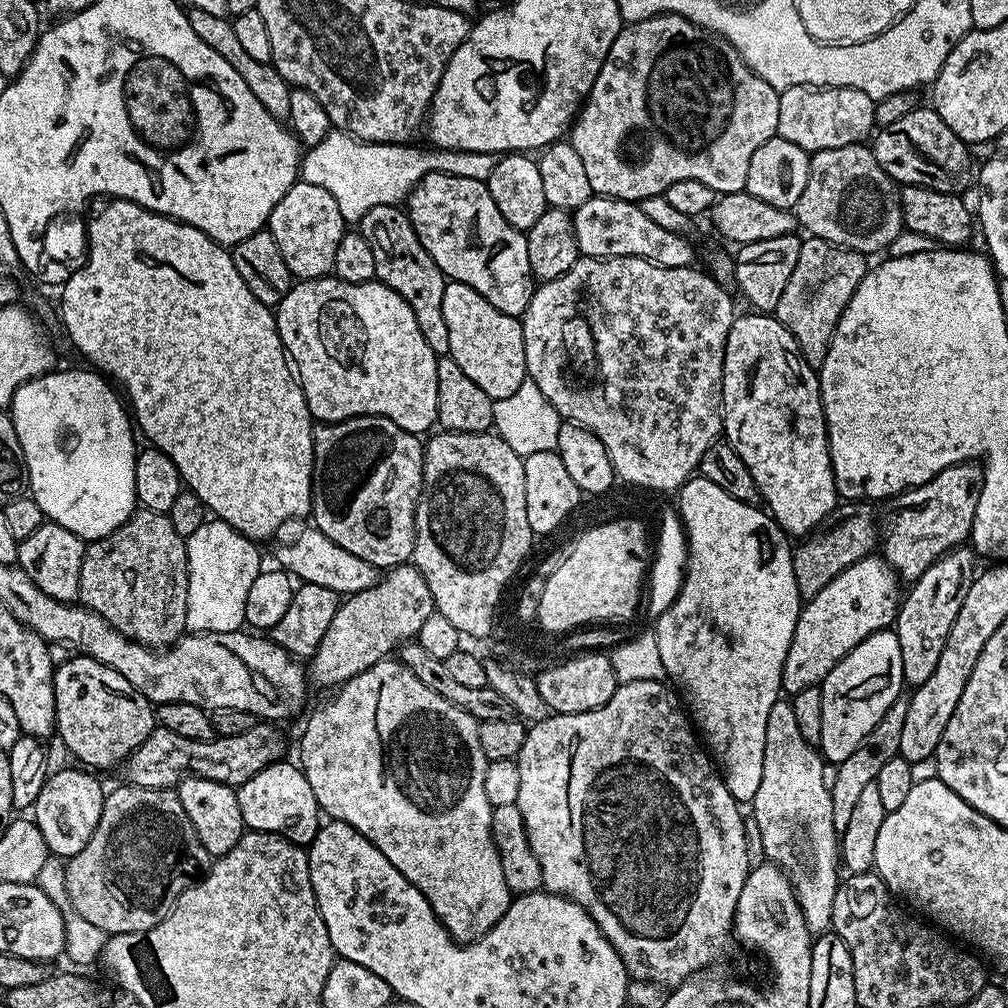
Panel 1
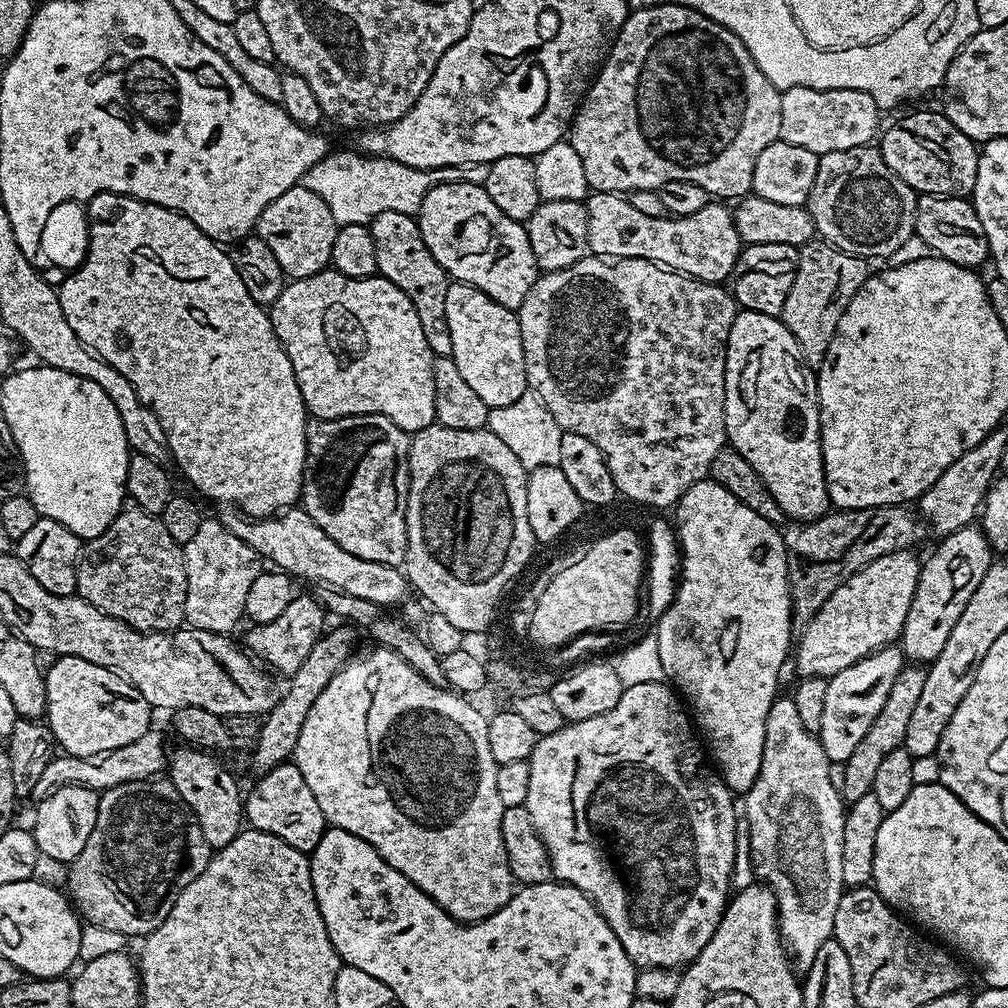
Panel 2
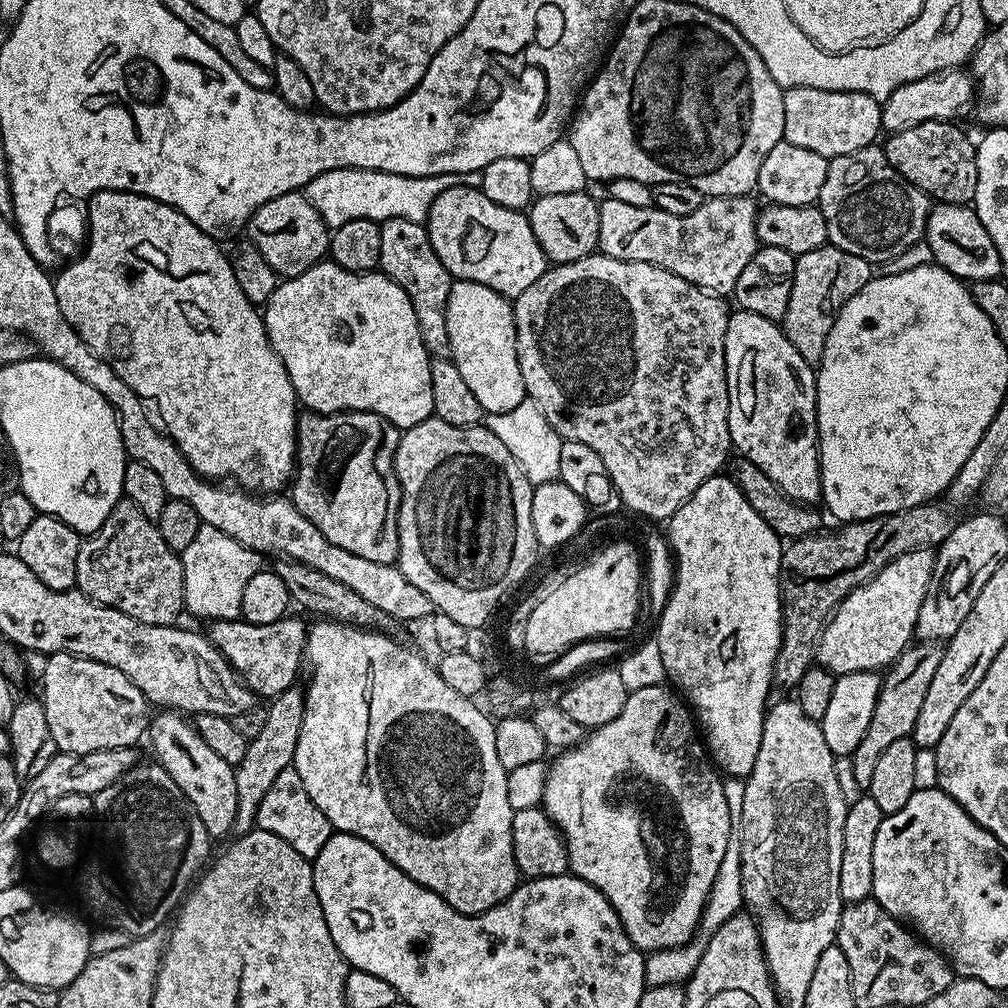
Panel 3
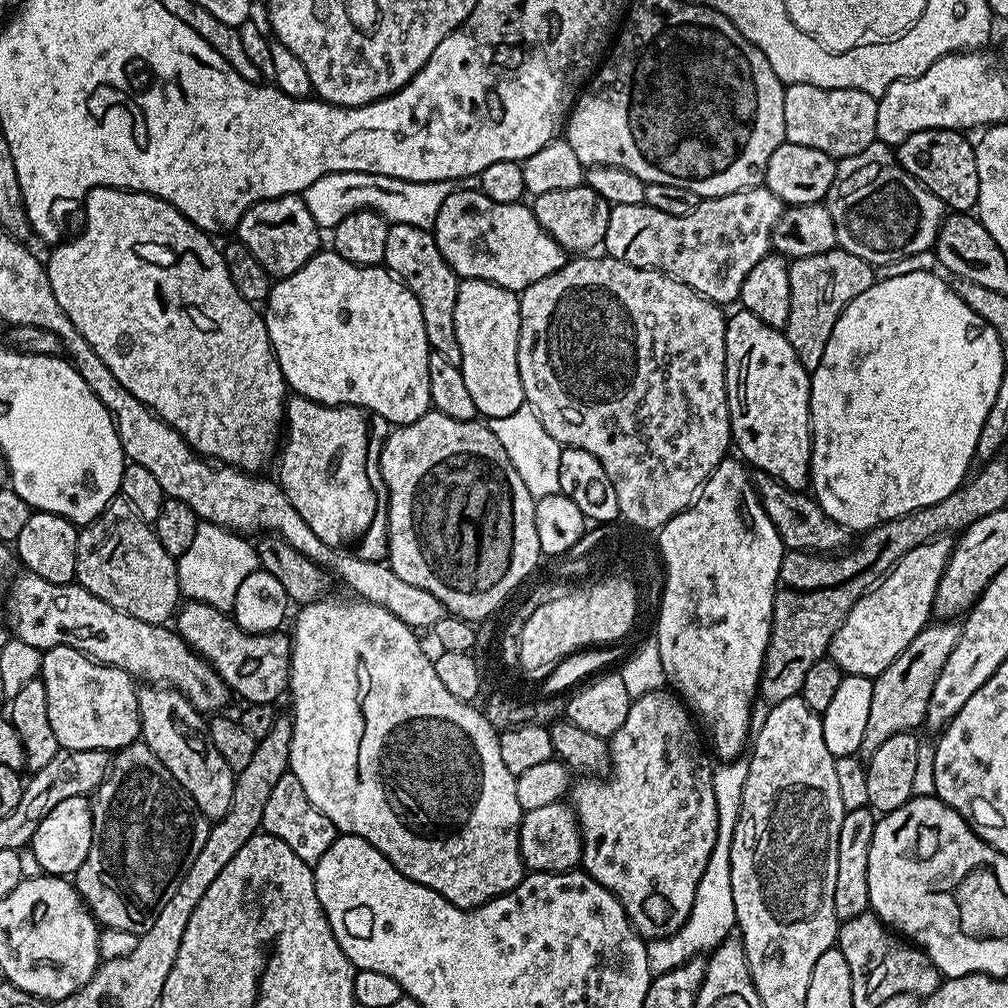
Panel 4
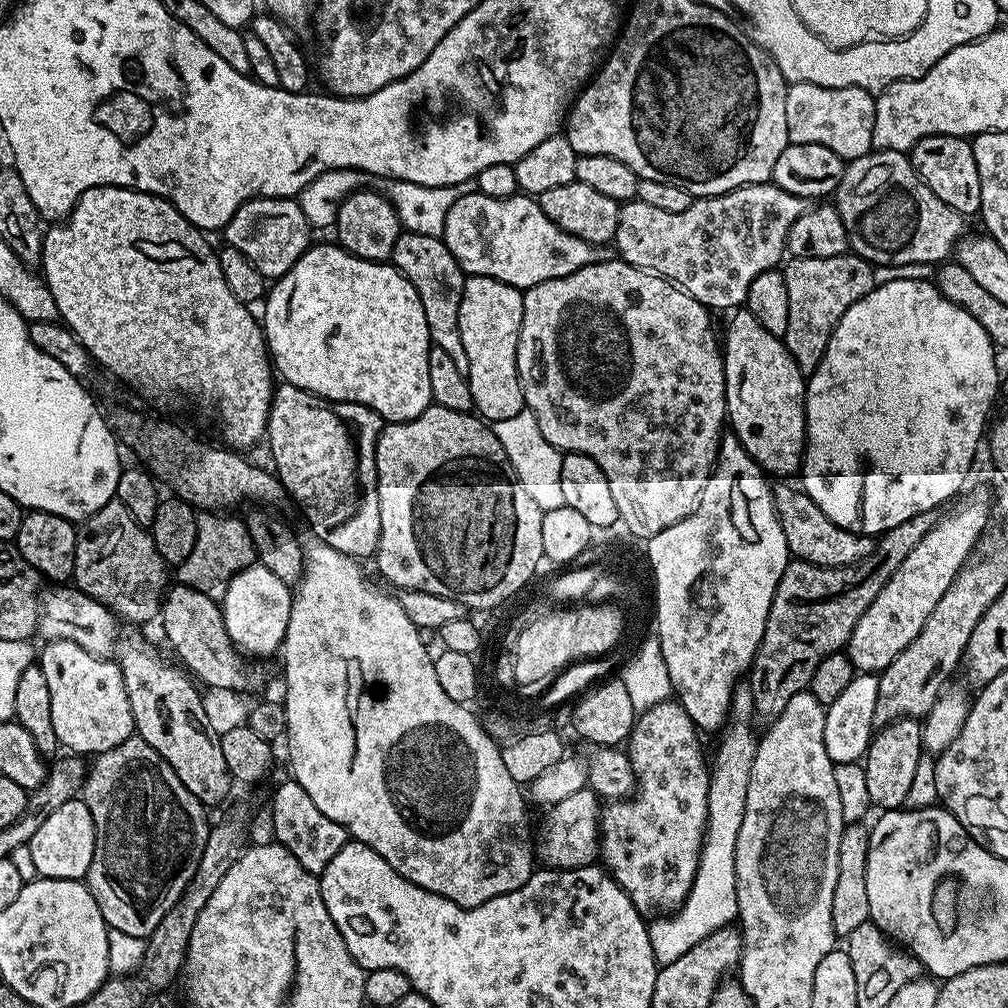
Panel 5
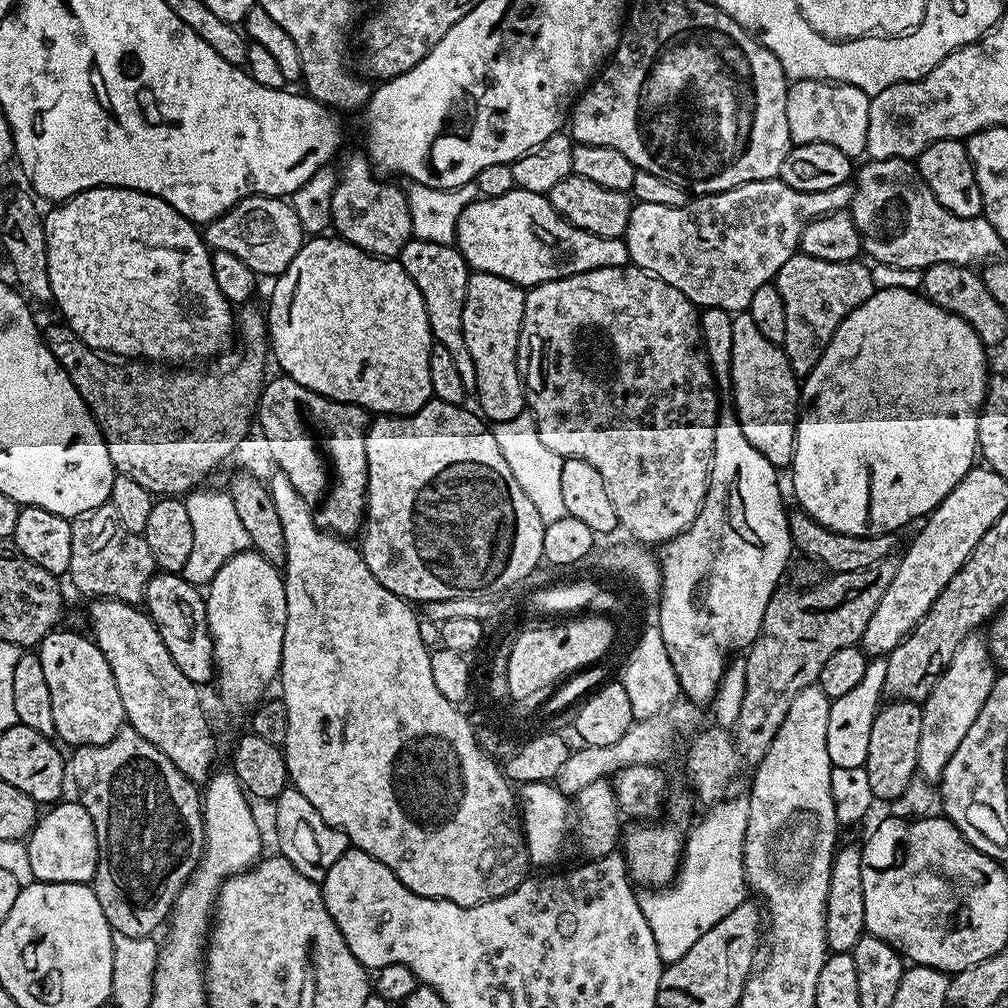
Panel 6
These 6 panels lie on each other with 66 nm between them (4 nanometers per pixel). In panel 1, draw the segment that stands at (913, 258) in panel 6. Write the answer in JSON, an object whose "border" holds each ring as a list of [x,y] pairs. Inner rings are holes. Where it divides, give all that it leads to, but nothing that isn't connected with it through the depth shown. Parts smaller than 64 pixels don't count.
{"border":[[[864,142],[811,153],[806,186],[802,186],[802,194],[796,203],[794,215],[797,225],[801,229],[805,228],[808,236],[817,236],[840,248],[850,248],[853,252],[865,254],[883,253],[888,244],[894,242],[900,232],[905,231],[897,185],[892,177],[886,174],[886,170],[882,170],[871,147]]]}

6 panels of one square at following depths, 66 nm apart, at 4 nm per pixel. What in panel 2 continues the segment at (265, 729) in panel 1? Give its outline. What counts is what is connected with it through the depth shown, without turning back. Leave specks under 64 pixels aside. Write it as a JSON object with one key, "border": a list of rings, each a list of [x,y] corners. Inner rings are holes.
{"border":[[[149,730],[142,734],[142,738],[137,738],[130,742],[130,746],[118,746],[118,750],[110,750],[103,754],[93,756],[70,756],[67,754],[53,755],[52,761],[42,770],[42,778],[38,778],[36,792],[47,794],[62,786],[77,784],[87,788],[103,790],[113,788],[126,782],[135,780],[150,780],[161,775],[160,772],[169,767],[170,756],[164,753],[164,736],[157,730]]]}

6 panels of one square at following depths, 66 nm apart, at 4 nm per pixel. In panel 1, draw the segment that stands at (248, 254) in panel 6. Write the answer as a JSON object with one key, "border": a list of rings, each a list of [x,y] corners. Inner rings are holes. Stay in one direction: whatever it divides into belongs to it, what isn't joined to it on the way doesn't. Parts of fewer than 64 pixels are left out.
{"border":[[[297,179],[296,183],[282,194],[282,202],[274,206],[270,214],[266,231],[278,242],[278,250],[282,250],[282,258],[286,258],[286,266],[297,281],[318,280],[332,272],[334,253],[338,251],[338,242],[342,242],[346,231],[346,222],[342,218],[342,210],[338,210],[338,202],[330,198],[330,190],[322,190],[322,186],[314,186],[310,182]]]}

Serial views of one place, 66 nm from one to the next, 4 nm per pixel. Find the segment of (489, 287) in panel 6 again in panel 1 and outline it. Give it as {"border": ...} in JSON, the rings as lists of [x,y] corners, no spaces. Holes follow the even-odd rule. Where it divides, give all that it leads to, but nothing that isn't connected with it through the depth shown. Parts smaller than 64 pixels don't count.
{"border":[[[457,280],[445,283],[442,318],[446,318],[446,334],[450,336],[447,355],[462,366],[462,371],[481,390],[486,390],[493,402],[514,394],[528,374],[523,323],[517,317],[502,314],[502,310],[490,306],[478,290]]]}

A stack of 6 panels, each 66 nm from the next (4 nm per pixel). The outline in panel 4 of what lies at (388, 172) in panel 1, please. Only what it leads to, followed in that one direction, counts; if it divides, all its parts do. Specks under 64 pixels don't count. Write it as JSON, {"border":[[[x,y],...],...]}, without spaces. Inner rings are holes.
{"border":[[[335,172],[318,178],[318,182],[304,189],[302,199],[306,202],[306,210],[310,210],[314,222],[322,230],[331,230],[346,218],[362,208],[370,208],[379,212],[389,225],[405,224],[419,228],[435,229],[438,210],[442,210],[442,202],[450,198],[458,190],[457,181],[439,180],[438,182],[410,182],[402,178],[390,178],[382,174],[366,174],[365,172]]]}

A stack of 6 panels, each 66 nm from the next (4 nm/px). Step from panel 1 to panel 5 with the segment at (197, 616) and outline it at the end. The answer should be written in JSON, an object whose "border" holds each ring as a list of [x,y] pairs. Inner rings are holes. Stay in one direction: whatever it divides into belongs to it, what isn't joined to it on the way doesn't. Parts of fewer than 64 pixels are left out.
{"border":[[[204,512],[199,517],[198,542],[194,542],[190,558],[186,558],[186,562],[178,565],[174,572],[175,579],[179,583],[213,598],[223,597],[230,581],[256,560],[254,542],[250,542],[250,534],[243,519],[231,520],[228,516],[231,515]]]}

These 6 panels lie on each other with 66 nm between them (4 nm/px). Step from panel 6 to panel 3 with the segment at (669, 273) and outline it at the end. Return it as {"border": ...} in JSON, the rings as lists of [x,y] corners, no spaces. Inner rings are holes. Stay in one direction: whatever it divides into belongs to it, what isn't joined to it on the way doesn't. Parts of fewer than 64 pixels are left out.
{"border":[[[713,196],[694,214],[666,214],[655,206],[630,206],[611,198],[600,200],[598,214],[599,251],[610,258],[650,262],[686,278],[694,286],[727,297],[735,293],[738,274],[754,258],[758,247],[758,204],[746,196]]]}

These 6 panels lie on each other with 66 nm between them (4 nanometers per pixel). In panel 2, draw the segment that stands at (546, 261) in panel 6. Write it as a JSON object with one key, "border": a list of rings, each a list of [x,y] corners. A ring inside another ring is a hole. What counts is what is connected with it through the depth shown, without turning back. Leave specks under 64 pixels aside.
{"border":[[[450,182],[434,186],[418,213],[422,242],[453,281],[469,284],[502,306],[519,310],[538,275],[527,227],[494,206],[483,184]]]}

